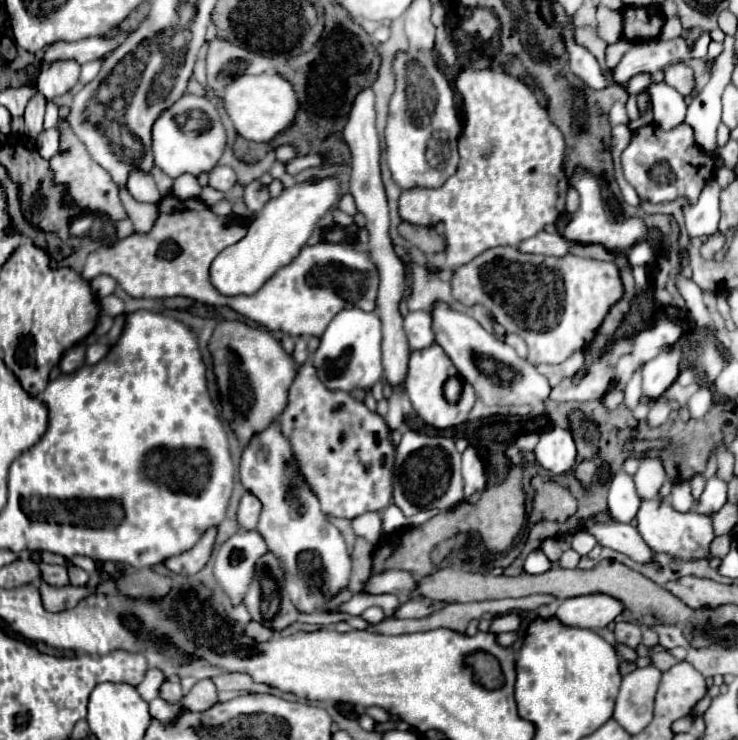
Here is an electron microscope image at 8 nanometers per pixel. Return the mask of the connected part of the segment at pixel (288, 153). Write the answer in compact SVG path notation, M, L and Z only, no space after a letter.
M283 144L283 146L275 148L275 156L277 156L277 160L279 160L279 162L287 164L289 160L293 160L293 158L297 156L297 152L295 152L295 148L293 148L291 144Z

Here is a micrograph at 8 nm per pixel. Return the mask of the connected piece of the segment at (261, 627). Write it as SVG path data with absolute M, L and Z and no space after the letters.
M249 622L247 624L247 634L253 640L257 640L257 642L265 642L265 640L269 640L275 634L275 630L265 626L265 624L261 624L261 622Z

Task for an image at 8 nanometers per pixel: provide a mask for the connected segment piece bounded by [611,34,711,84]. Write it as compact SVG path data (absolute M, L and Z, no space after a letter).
M703 34L695 42L687 42L683 36L675 40L645 40L635 44L621 62L613 68L611 76L615 82L625 84L635 74L653 74L665 66L671 66L675 62L685 62L689 58L703 58L707 56L709 46L709 34Z

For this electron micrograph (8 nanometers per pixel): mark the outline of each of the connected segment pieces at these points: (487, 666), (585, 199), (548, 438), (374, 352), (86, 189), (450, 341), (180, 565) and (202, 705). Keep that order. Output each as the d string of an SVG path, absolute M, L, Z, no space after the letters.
M475 652L467 658L467 662L475 670L475 682L479 682L483 688L499 688L503 686L503 674L497 668L497 660L491 654Z
M577 166L573 176L571 176L571 186L579 192L581 196L581 208L579 212L569 220L569 224L565 226L565 234L567 240L571 242L581 242L581 244L601 244L605 250L609 252L621 252L631 248L635 242L645 240L645 224L637 218L625 218L623 222L615 222L607 218L605 206L603 206L603 198L601 198L601 186L599 186L599 178L589 172L587 168Z
M553 428L539 434L533 454L543 468L553 474L563 474L575 464L575 442L567 430Z
M341 310L321 336L319 348L311 354L311 362L317 370L319 380L329 390L353 392L357 388L369 390L383 380L383 352L381 352L381 320L377 312L363 310Z
M61 122L61 152L57 156L51 158L51 166L55 172L57 182L69 186L69 198L73 198L73 202L77 202L77 206L81 206L85 212L105 212L111 216L111 220L119 220L125 218L125 208L121 206L119 200L119 188L117 184L111 180L109 172L103 170L87 152L85 144L73 134L73 130L69 128L67 122Z
M433 302L431 306L431 320L433 320L433 334L435 342L445 350L451 358L455 368L459 370L461 378L477 390L477 396L485 404L543 404L549 396L549 382L545 376L537 372L533 364L525 358L517 356L517 352L495 338L493 332L485 330L477 320L467 316L465 312L455 310L447 302Z
M209 528L203 538L187 552L179 554L179 556L173 556L173 558L167 558L163 564L175 572L175 574L181 574L181 576L191 576L191 574L197 574L205 564L207 560L211 558L211 552L213 552L213 544L215 544L215 534L217 534L217 528Z
M199 680L189 690L189 694L185 694L185 698L183 698L183 706L193 710L193 712L207 710L215 702L217 702L217 690L215 690L215 684L211 680Z

